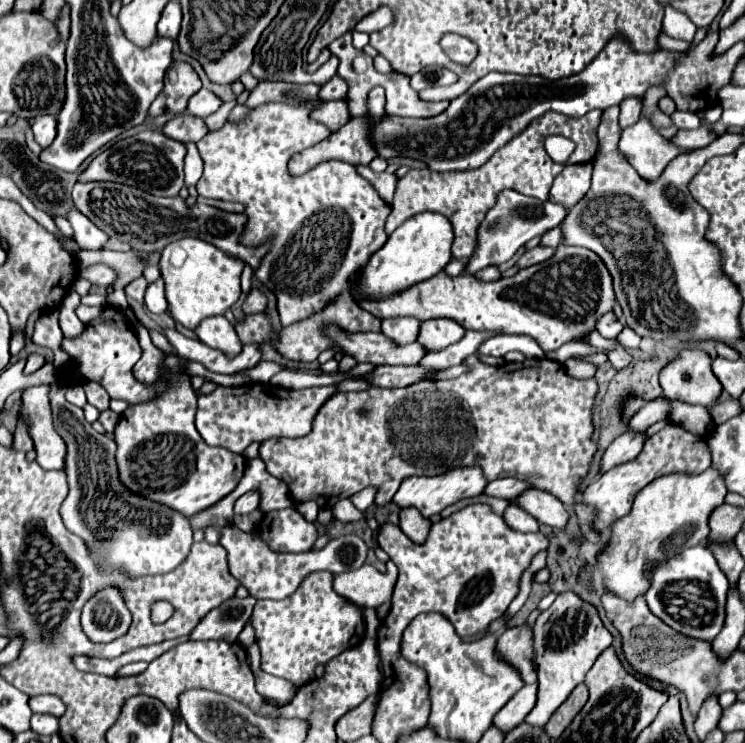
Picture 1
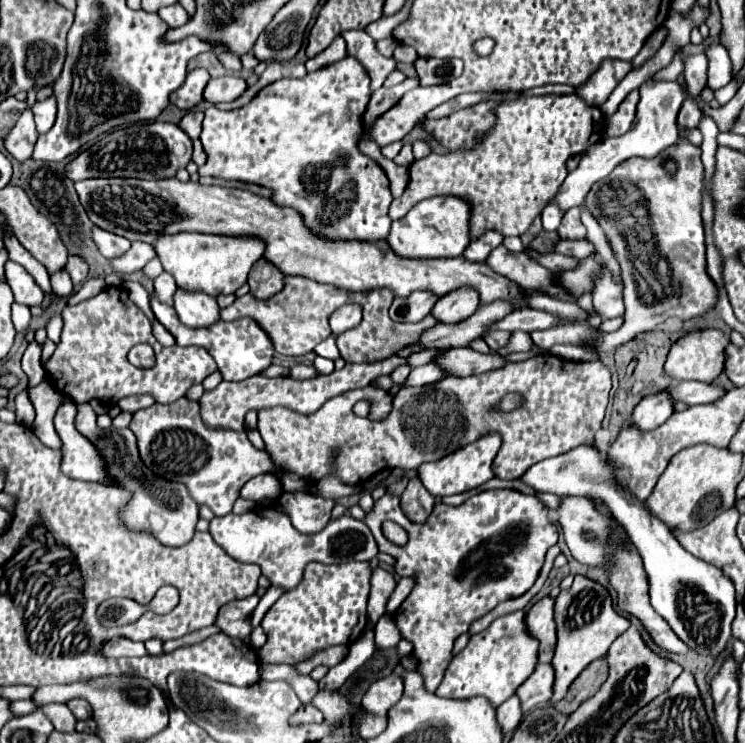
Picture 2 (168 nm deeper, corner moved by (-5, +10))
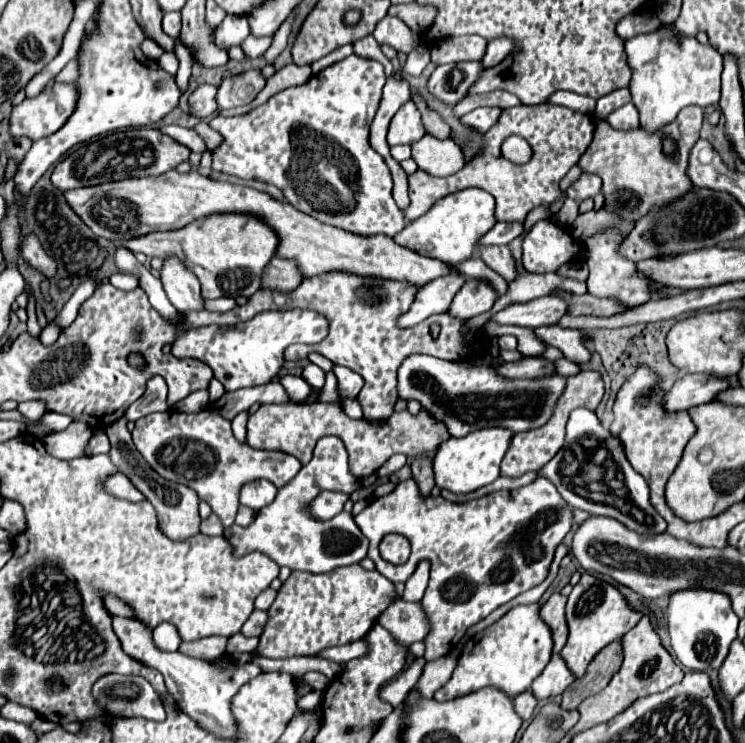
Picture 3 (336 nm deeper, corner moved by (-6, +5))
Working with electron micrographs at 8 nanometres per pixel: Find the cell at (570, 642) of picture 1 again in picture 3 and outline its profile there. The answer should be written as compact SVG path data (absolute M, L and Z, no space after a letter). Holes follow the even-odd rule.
M584 572L580 582L572 588L572 594L568 596L568 602L566 602L568 642L560 652L562 660L566 662L566 666L576 678L584 676L592 658L610 642L620 640L630 628L634 628L634 624L638 624L640 618L642 614L630 610L624 596L612 584Z

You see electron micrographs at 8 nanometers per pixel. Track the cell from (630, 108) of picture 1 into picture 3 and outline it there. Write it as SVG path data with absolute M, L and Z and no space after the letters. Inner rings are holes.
M628 102L626 106L614 110L606 120L616 130L636 130L640 126L638 124L638 110L632 102Z

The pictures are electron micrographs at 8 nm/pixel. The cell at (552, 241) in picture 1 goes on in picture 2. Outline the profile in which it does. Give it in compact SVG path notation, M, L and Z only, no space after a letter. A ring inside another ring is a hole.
M573 207L573 209L569 209L565 213L565 217L561 221L561 227L557 231L559 231L559 237L561 239L577 239L577 237L571 237L571 235L585 235L587 233L585 225L581 223L579 207Z

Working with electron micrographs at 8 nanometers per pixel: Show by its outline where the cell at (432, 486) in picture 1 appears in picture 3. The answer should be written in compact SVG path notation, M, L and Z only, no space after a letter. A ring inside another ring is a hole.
M502 428L476 430L464 438L450 438L442 444L434 456L434 482L440 490L450 490L454 494L474 492L500 476L500 462L508 450L512 432Z

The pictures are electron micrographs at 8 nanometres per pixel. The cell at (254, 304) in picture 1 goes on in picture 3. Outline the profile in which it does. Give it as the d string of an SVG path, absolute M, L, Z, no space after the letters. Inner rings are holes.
M272 258L262 272L262 288L292 292L302 282L294 262L284 262L282 258Z

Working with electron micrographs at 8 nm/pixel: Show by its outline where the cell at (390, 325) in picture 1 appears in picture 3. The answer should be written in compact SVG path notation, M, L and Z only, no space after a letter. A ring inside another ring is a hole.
M436 278L434 282L430 282L430 286L418 290L410 310L398 318L398 326L416 326L434 314L448 312L448 306L462 284L464 282L458 282L458 278Z

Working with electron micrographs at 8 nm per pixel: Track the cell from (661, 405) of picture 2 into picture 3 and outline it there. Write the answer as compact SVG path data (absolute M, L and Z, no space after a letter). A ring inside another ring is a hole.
M688 374L684 378L678 378L662 398L662 408L666 412L678 412L688 410L698 404L712 402L714 394L718 390L728 388L726 380L720 378L702 378L702 374Z

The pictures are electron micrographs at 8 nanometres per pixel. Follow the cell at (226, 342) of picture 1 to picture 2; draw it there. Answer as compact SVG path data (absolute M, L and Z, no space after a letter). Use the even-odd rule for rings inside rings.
M177 287L173 301L179 319L189 327L207 327L219 321L219 305L215 297L209 297L203 291L187 291Z

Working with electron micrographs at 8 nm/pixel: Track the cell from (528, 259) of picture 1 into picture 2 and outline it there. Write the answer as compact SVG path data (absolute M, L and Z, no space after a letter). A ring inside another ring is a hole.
M577 239L577 241L559 241L559 245L555 247L555 251L563 253L563 255L571 255L577 259L589 257L595 253L595 245L589 239Z

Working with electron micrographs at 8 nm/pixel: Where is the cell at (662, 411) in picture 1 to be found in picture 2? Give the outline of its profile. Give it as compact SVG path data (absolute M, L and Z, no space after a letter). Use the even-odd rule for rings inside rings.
M681 381L679 385L671 387L671 397L675 401L685 401L687 405L705 405L715 403L725 395L721 385L713 383L699 383L699 381Z

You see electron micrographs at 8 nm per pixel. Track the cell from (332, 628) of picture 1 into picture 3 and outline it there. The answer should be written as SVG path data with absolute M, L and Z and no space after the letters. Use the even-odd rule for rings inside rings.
M360 564L326 574L292 572L268 610L268 622L256 650L266 658L292 658L314 656L318 650L356 642L368 634L392 596L396 598L394 584L378 570L366 570Z

